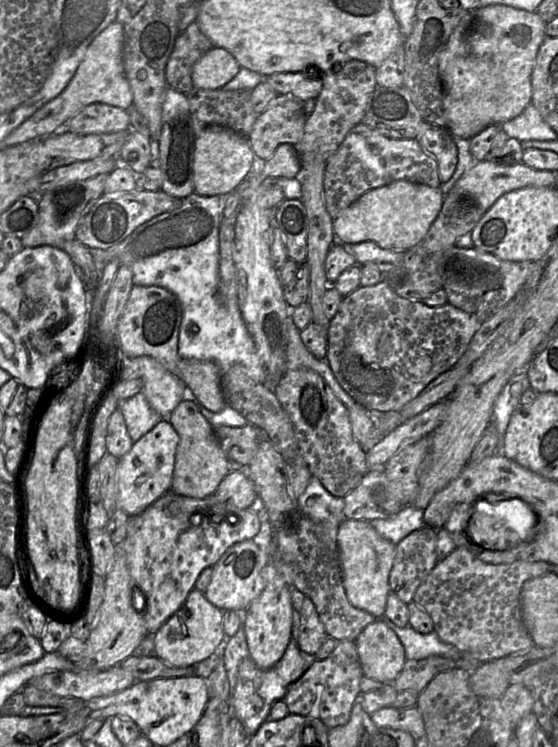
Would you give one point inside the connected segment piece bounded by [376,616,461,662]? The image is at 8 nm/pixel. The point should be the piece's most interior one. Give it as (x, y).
(417, 646)

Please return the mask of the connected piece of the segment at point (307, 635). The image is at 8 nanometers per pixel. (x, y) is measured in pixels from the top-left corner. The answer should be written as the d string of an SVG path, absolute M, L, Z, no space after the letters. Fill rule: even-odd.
M305 597L299 629L298 645L302 652L316 656L324 641L327 639L325 627L321 622L314 603Z

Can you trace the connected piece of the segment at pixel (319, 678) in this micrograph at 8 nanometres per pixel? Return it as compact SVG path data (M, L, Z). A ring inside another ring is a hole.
M339 641L326 659L315 660L306 672L289 686L284 697L289 714L319 719L328 729L345 725L349 721L354 703L360 699L362 677L355 642Z

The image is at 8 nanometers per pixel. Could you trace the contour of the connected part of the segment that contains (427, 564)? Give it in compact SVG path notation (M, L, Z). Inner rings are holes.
M425 525L413 531L396 545L389 574L390 592L405 604L413 602L417 588L437 562L437 529Z

